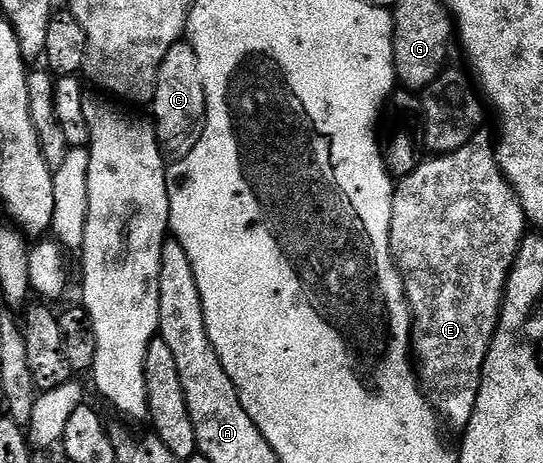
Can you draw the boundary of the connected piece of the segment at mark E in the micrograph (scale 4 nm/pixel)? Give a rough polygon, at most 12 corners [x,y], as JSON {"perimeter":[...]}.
{"perimeter":[[482,130],[400,177],[421,389],[471,422],[527,221]]}

